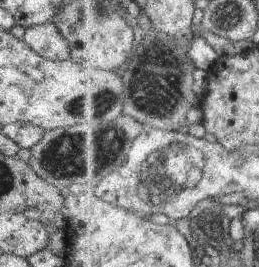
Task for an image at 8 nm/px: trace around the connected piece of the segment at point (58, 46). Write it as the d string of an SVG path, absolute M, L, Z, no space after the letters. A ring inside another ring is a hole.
M52 22L27 28L20 39L39 57L51 61L63 61L69 58L67 42L60 36Z

